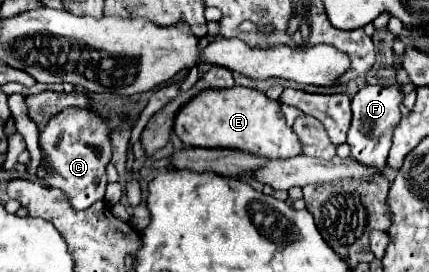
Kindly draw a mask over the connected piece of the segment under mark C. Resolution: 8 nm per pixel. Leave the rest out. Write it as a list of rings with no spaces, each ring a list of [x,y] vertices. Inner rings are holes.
[[[66,108],[54,114],[40,132],[42,162],[36,176],[50,188],[58,188],[66,194],[68,202],[76,210],[90,208],[96,200],[104,198],[106,190],[106,164],[112,158],[110,126],[108,118],[88,108]]]

